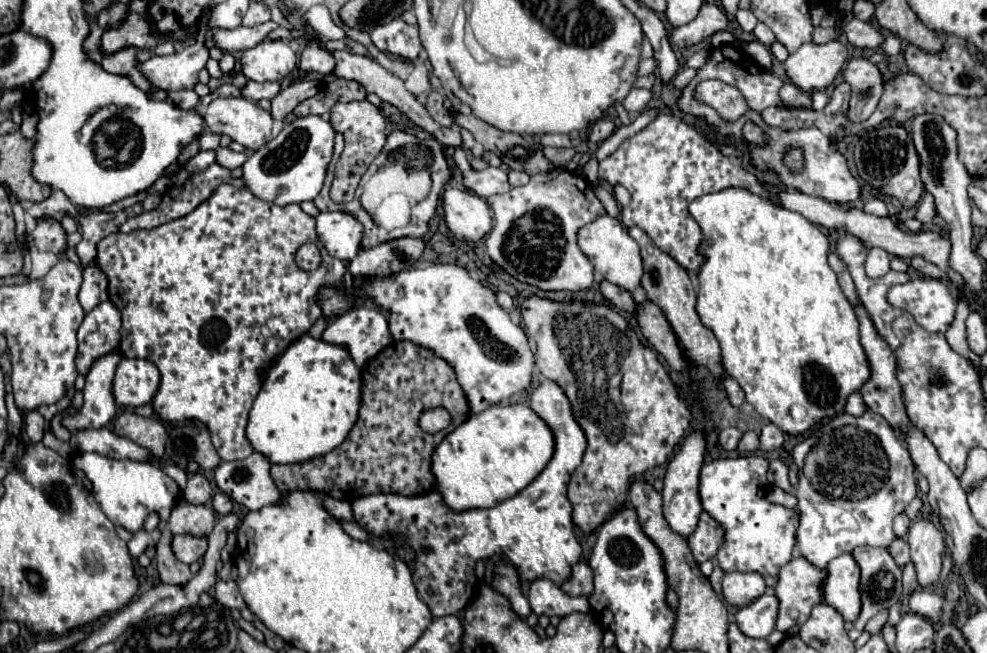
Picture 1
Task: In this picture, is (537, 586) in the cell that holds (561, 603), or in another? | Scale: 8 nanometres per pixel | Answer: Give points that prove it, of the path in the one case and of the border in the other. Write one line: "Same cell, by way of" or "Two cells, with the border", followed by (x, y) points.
Same cell, by way of (549, 596)

